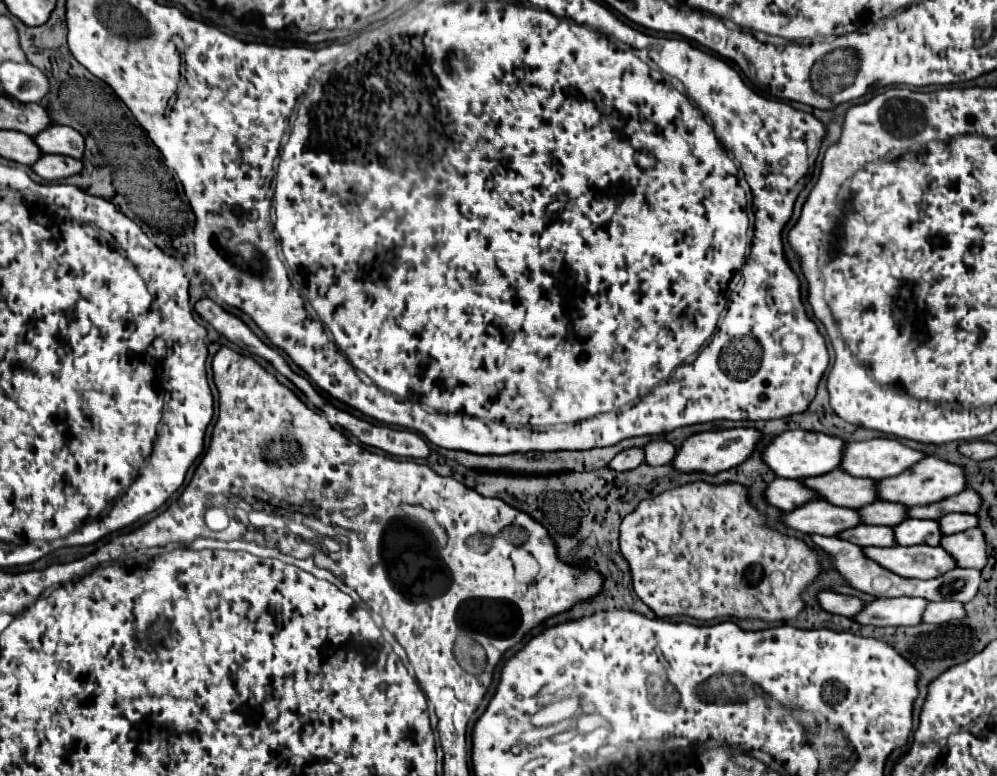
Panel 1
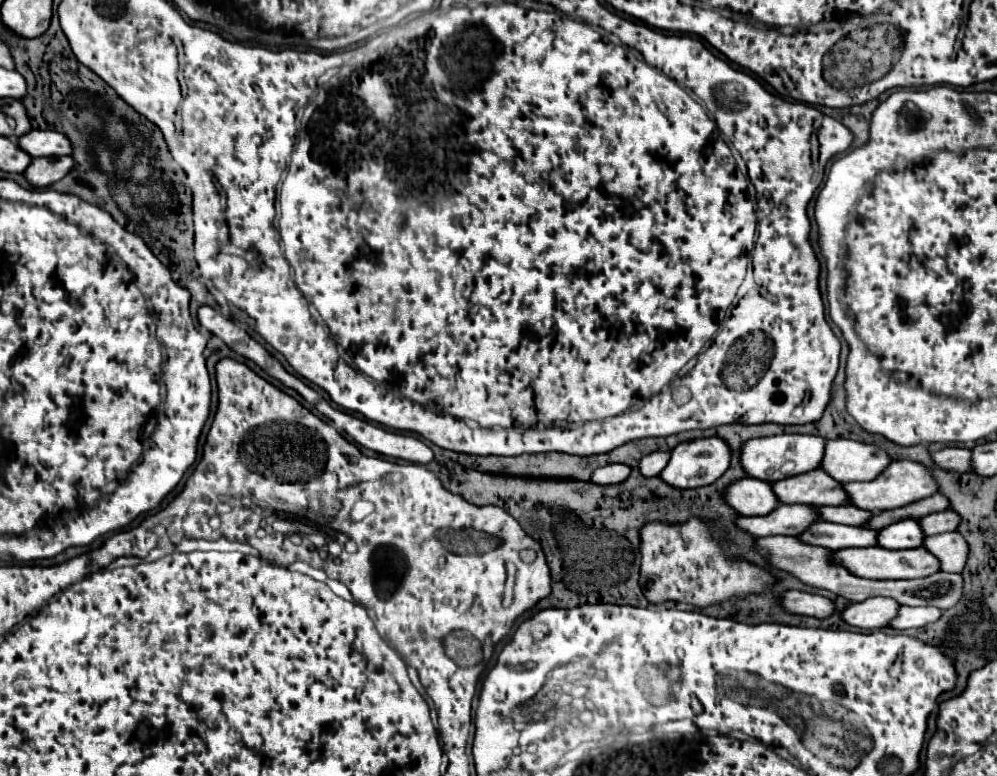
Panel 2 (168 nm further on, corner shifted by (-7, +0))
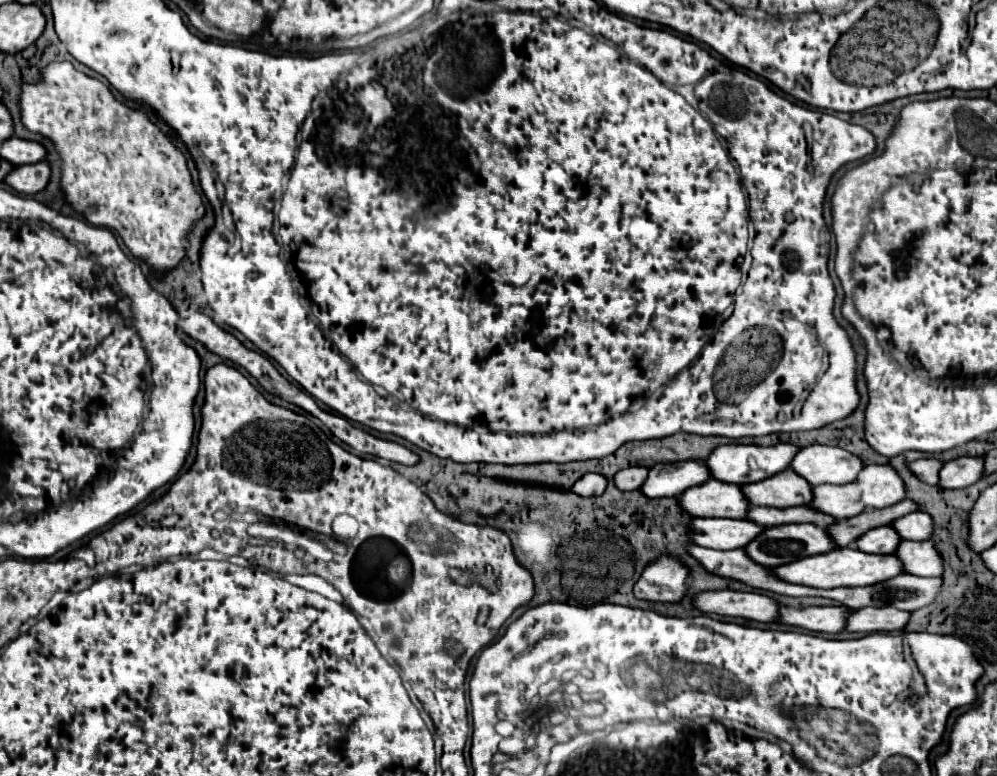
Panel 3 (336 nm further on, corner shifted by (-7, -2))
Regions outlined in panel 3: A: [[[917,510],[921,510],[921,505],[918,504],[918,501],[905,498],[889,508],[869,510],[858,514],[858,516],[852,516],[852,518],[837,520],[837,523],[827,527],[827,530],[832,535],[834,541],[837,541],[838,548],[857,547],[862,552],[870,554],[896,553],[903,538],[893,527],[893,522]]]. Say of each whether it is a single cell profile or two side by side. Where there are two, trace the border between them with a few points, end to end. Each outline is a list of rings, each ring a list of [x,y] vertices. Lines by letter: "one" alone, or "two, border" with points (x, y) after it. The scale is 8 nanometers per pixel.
A: two, border (892, 525), (872, 527), (854, 543), (855, 546)

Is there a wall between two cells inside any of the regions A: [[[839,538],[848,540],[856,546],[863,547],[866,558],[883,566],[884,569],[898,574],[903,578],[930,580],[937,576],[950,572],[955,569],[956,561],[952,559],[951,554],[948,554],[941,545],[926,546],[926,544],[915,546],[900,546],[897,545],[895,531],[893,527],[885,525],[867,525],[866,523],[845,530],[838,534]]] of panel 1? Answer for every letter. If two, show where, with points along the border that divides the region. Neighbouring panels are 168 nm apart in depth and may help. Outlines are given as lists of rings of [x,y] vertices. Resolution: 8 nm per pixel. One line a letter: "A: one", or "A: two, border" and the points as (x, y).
A: two, border (896, 545), (868, 546), (864, 549)

